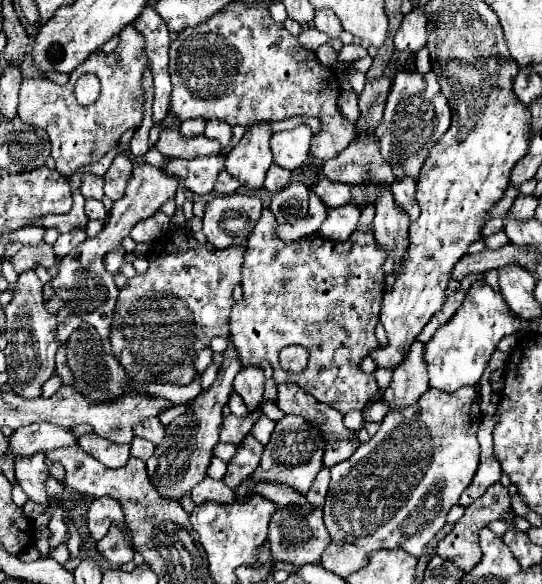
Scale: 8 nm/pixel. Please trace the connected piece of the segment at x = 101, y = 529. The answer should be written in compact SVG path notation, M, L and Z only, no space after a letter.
M110 496L92 498L88 506L88 530L90 536L98 542L108 534L110 524L116 524L120 530L124 530L128 544L132 544L132 534L128 532L128 526L124 524L124 512L118 500L112 500Z

